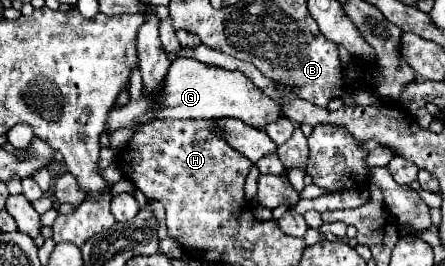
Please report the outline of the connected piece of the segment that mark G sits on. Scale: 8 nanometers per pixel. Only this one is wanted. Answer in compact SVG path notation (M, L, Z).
M175 59L163 79L163 87L161 87L161 95L141 95L141 99L133 101L129 99L123 107L113 107L107 115L107 123L105 123L105 131L113 133L117 129L123 127L139 127L145 125L149 121L157 121L157 119L205 119L205 117L233 117L239 119L251 127L263 129L267 123L275 121L281 117L281 105L273 99L269 99L259 87L255 87L243 73L239 71L229 71L229 69L221 69L217 65L205 65L201 61L195 59Z

